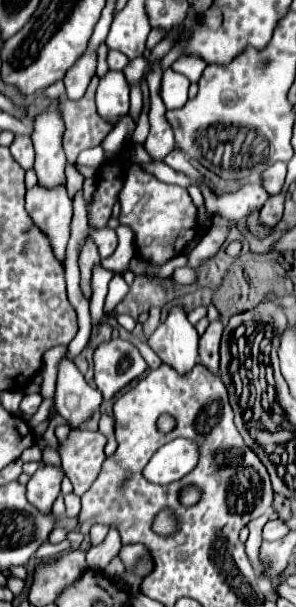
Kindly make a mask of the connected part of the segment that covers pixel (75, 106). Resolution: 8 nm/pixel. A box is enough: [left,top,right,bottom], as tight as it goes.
[61,75,115,161]

